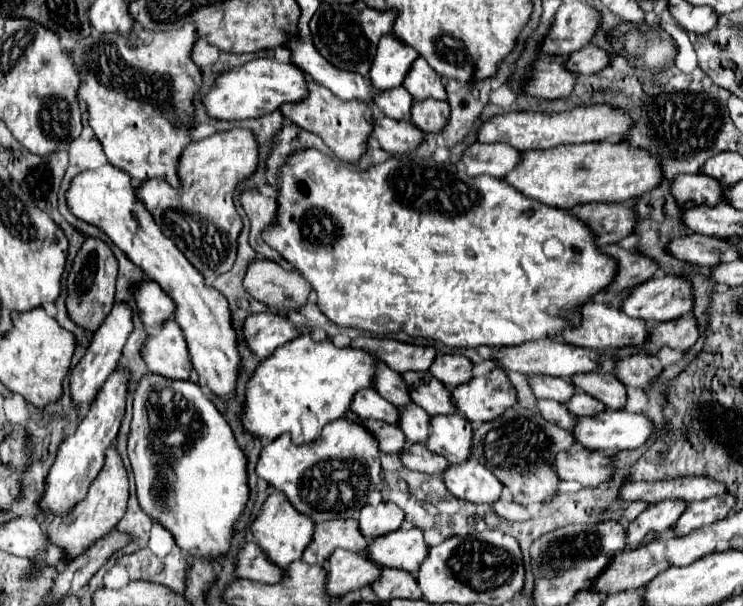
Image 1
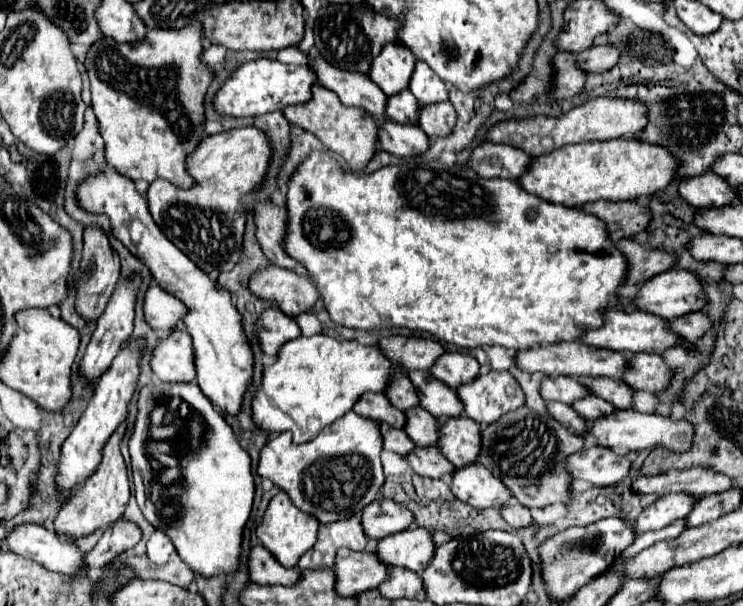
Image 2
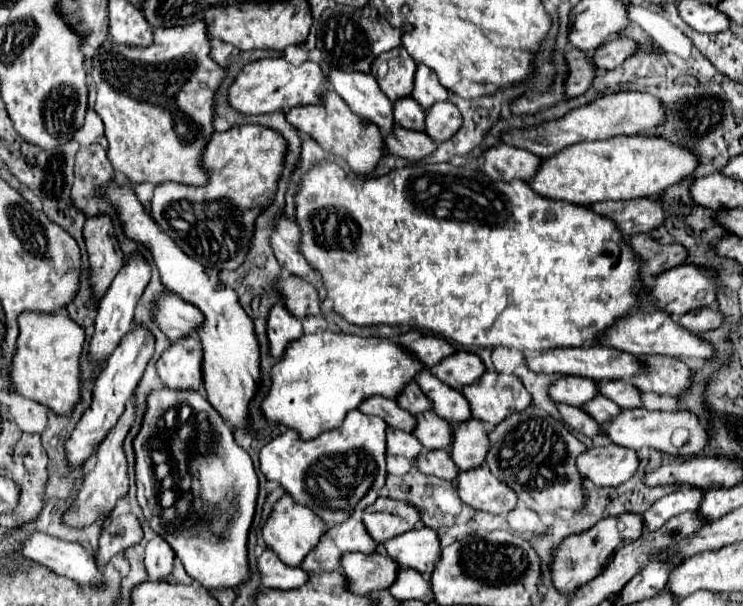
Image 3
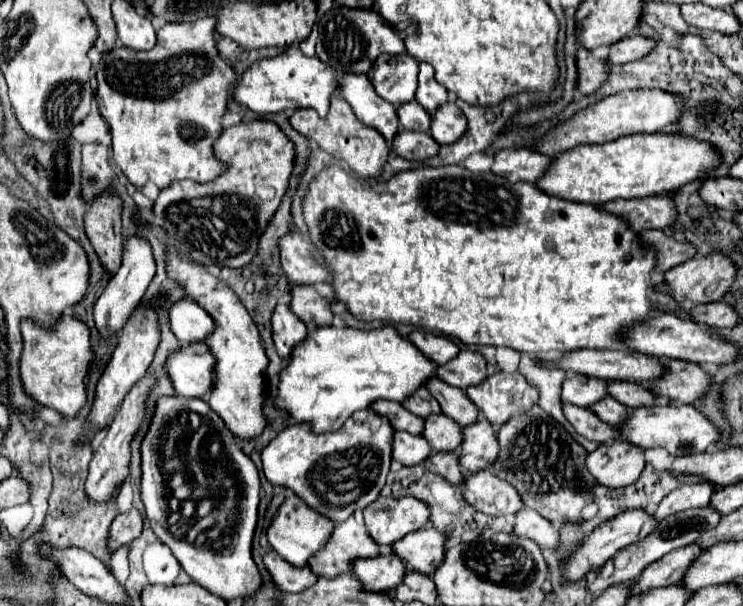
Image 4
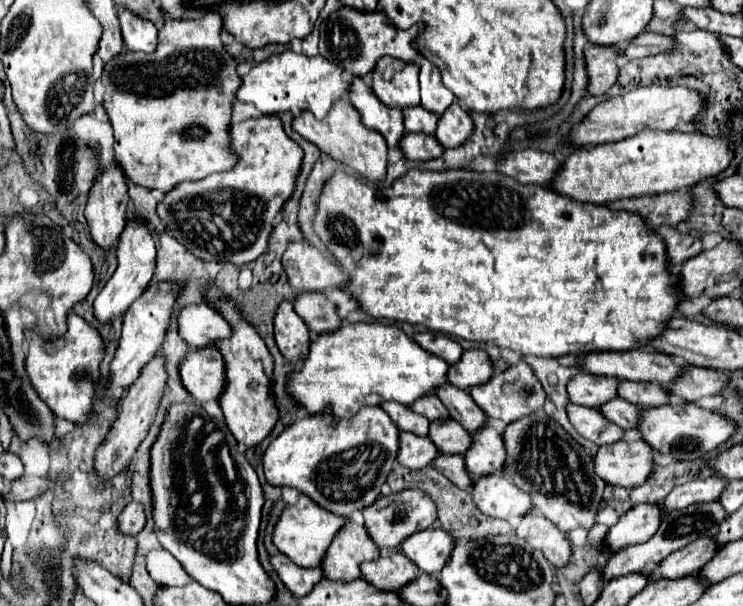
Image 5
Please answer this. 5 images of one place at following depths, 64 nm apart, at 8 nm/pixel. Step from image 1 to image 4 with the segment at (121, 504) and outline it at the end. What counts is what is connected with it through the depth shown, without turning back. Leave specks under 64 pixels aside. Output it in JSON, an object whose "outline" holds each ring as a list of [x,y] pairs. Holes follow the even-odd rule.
{"outline":[[[146,374],[144,378],[140,378],[136,382],[136,386],[126,394],[114,422],[108,426],[104,440],[98,444],[98,448],[94,450],[94,458],[90,462],[90,474],[86,480],[86,494],[88,498],[96,500],[96,502],[104,502],[112,496],[114,488],[118,484],[122,484],[128,476],[128,464],[130,464],[130,444],[134,440],[134,436],[138,434],[142,422],[146,420],[146,402],[150,396],[150,390],[156,386],[156,378],[152,374]]]}

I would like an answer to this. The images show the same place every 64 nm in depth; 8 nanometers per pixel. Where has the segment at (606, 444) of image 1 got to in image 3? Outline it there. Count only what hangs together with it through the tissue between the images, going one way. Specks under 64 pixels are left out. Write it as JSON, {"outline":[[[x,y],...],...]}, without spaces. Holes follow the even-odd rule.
{"outline":[[[622,410],[614,422],[610,422],[606,428],[606,436],[618,444],[632,450],[642,448],[656,448],[672,456],[692,456],[706,448],[708,444],[708,430],[700,422],[700,418],[690,410],[676,410],[676,412],[662,412],[662,410]]]}

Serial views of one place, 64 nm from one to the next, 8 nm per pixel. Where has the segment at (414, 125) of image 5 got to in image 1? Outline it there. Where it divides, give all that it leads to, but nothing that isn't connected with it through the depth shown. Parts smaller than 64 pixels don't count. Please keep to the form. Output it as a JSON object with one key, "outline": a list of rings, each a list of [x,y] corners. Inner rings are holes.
{"outline":[[[402,86],[398,90],[386,90],[378,94],[378,102],[374,102],[376,108],[394,120],[406,120],[410,122],[410,110],[414,104],[414,98],[404,90]]]}

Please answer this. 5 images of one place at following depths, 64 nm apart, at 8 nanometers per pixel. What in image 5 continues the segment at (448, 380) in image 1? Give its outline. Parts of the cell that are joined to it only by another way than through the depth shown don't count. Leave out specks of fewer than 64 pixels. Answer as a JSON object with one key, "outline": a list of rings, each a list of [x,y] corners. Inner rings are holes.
{"outline":[[[466,350],[458,364],[452,364],[448,370],[450,384],[458,388],[472,388],[484,384],[492,378],[492,360],[484,350]]]}

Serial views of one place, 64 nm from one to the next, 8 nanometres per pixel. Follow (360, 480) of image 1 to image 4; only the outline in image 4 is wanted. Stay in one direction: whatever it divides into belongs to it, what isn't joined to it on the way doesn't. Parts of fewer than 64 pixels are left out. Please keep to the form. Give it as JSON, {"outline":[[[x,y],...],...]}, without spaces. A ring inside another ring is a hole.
{"outline":[[[358,410],[336,432],[316,434],[310,424],[294,424],[282,430],[264,450],[262,466],[270,484],[294,490],[320,514],[344,522],[354,510],[372,504],[386,482],[392,462],[394,428],[386,416],[374,410]]]}

